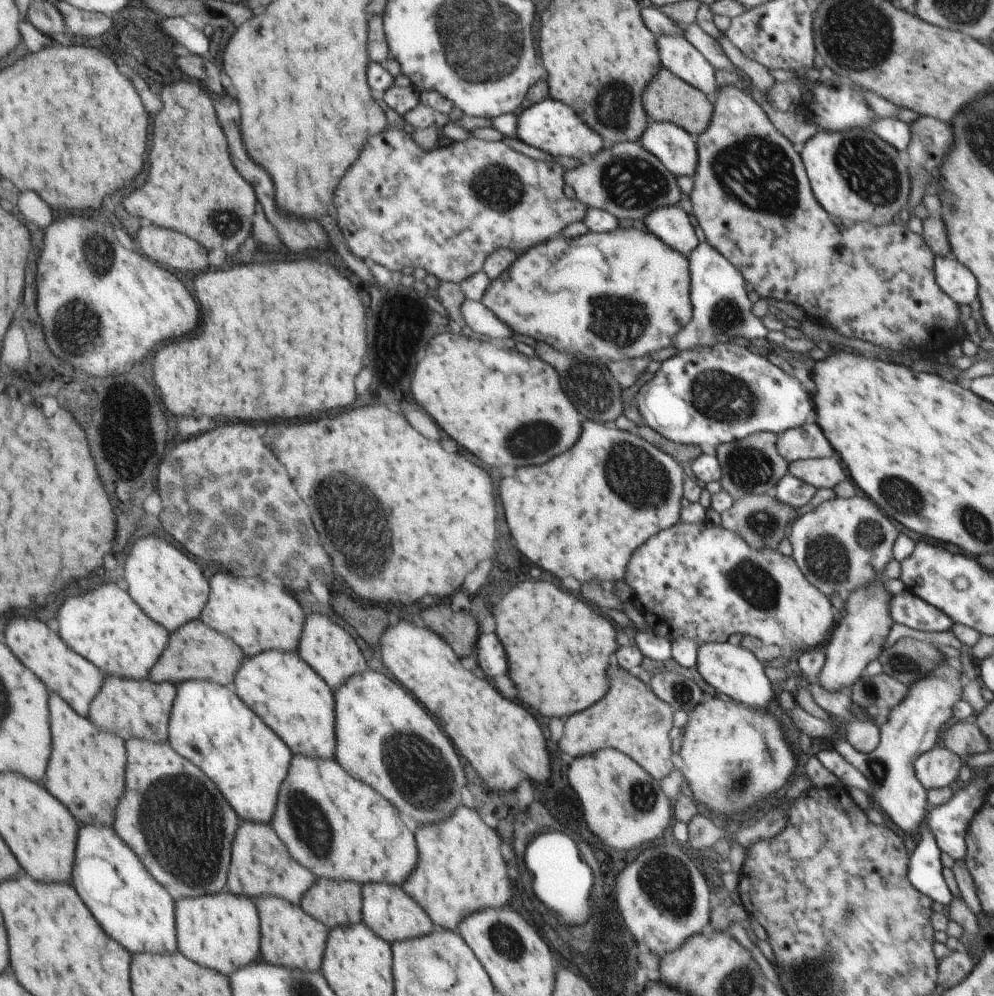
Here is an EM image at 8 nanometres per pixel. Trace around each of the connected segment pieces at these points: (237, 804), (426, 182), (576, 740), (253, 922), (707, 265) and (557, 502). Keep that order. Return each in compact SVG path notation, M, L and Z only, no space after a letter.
M188 680L178 684L176 697L176 714L172 714L172 738L168 738L170 746L175 747L181 755L190 762L195 763L212 782L220 789L220 794L231 803L232 810L239 815L239 822L252 820L252 822L266 822L272 818L276 794L280 792L278 786L284 782L284 776L288 772L288 762L292 758L290 749L274 730L268 728L267 723L256 716L246 702L242 702L232 686L220 686L216 682L208 680Z
M389 126L384 132L368 138L368 142L364 144L364 148L360 152L360 158L348 168L348 172L340 180L340 186L338 186L338 228L342 230L342 236L346 238L350 250L356 256L360 256L364 260L370 258L370 260L386 267L388 272L402 271L405 273L407 270L422 268L428 274L436 276L439 282L459 284L464 278L482 271L484 260L494 250L508 248L520 254L528 248L532 248L532 246L538 246L538 244L558 236L568 224L583 220L586 216L587 206L583 205L578 199L572 200L572 198L567 198L564 195L565 184L562 180L564 172L565 169L560 165L518 154L516 150L510 150L502 141L487 141L468 137L463 141L454 141L446 147L435 146L432 150L424 150L412 140L410 135Z
M618 664L616 668L608 668L608 680L610 690L600 702L566 720L564 734L558 742L560 750L572 758L580 758L598 750L616 748L632 756L652 778L660 781L675 769L671 759L672 740L668 736L673 727L673 708L638 679L636 672L624 670Z
M223 890L208 896L192 896L176 900L176 928L180 954L187 955L192 962L220 971L231 977L240 966L258 962L262 953L262 924L259 911L251 898L242 898Z
M708 241L698 243L697 247L688 257L690 274L690 298L693 304L693 315L690 322L672 338L670 347L677 349L678 353L691 353L692 350L706 350L708 346L720 344L730 344L740 342L748 343L752 339L766 338L767 328L762 320L752 314L752 302L748 298L746 290L746 280L739 269L737 269L720 252L716 252Z
M586 420L582 426L582 434L576 442L576 446L572 450L568 450L566 454L560 454L556 458L552 458L552 462L546 462L542 466L528 466L528 468L520 468L514 472L514 476L504 478L504 482L500 482L500 496L504 502L504 510L506 510L506 520L510 526L510 534L518 544L518 550L532 560L536 566L544 568L546 572L558 576L558 578L576 578L578 582L622 582L626 576L626 566L630 562L630 556L639 549L648 538L656 536L660 531L674 526L680 521L680 500L682 500L685 474L682 466L675 458L669 454L646 442L642 437L635 433L635 431L623 431L617 428L608 428L603 422L596 422L595 420Z

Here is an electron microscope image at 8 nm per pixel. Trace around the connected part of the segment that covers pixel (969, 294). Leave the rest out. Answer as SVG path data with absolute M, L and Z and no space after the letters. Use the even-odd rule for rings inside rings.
M935 256L934 274L940 290L948 294L948 298L952 298L958 306L972 304L978 298L976 276L953 256Z

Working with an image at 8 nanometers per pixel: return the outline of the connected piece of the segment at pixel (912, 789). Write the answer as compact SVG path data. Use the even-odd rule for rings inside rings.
M957 661L938 664L936 670L918 678L912 686L908 687L906 698L892 708L888 721L879 727L878 748L870 754L859 753L850 743L840 738L830 721L813 717L801 707L795 706L788 710L788 717L792 718L798 729L810 737L833 738L832 748L836 748L852 766L864 774L872 786L872 801L877 809L883 808L892 822L908 835L920 833L920 824L927 822L928 809L927 790L918 780L914 772L914 762L926 754L928 750L938 747L940 728L950 718L954 717L956 702L963 699L964 684L962 670Z

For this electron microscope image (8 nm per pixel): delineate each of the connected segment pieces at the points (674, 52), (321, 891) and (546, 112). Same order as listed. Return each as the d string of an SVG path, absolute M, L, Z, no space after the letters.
M664 34L657 37L656 46L661 66L667 68L687 82L704 92L709 98L716 94L716 71L708 59L684 36Z
M317 878L308 894L304 894L300 906L310 918L322 922L328 930L334 926L351 927L363 922L361 886L356 886L356 882Z
M544 99L536 104L526 108L520 115L516 116L517 129L516 134L522 142L530 146L551 154L553 157L562 156L562 158L584 159L586 156L596 156L598 150L608 146L596 130L592 130L588 124L584 124L570 106L562 102Z

